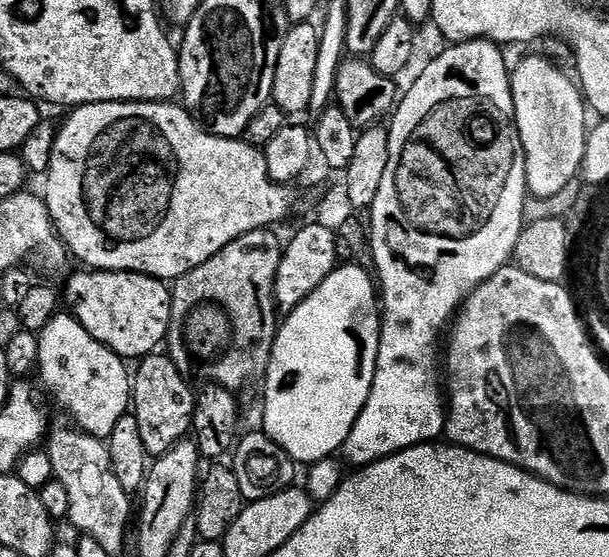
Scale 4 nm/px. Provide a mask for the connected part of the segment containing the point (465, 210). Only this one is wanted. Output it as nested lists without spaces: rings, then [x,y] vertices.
[[[470,39],[468,43],[455,43],[446,46],[442,55],[437,55],[421,71],[421,76],[409,87],[409,92],[400,96],[399,102],[388,124],[389,152],[387,153],[387,169],[383,173],[383,182],[379,184],[379,194],[375,197],[371,208],[373,224],[368,224],[368,238],[374,251],[375,275],[381,278],[379,295],[383,300],[381,311],[381,336],[379,337],[379,353],[377,368],[371,385],[371,393],[351,429],[347,433],[347,441],[343,448],[343,459],[346,464],[354,463],[360,469],[378,463],[406,451],[412,447],[420,447],[422,443],[440,440],[445,435],[447,403],[443,398],[443,383],[437,380],[437,342],[442,342],[443,332],[450,326],[460,306],[471,292],[483,281],[487,281],[499,268],[506,266],[513,259],[513,250],[521,236],[523,221],[523,205],[527,198],[527,177],[525,176],[525,150],[517,132],[517,120],[513,117],[513,91],[509,87],[511,78],[510,64],[505,64],[505,55],[500,46],[487,39]]]

